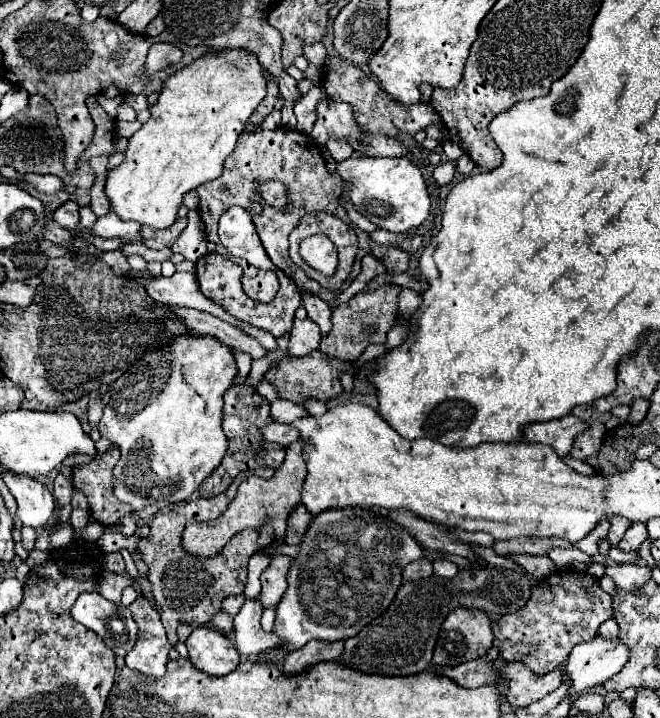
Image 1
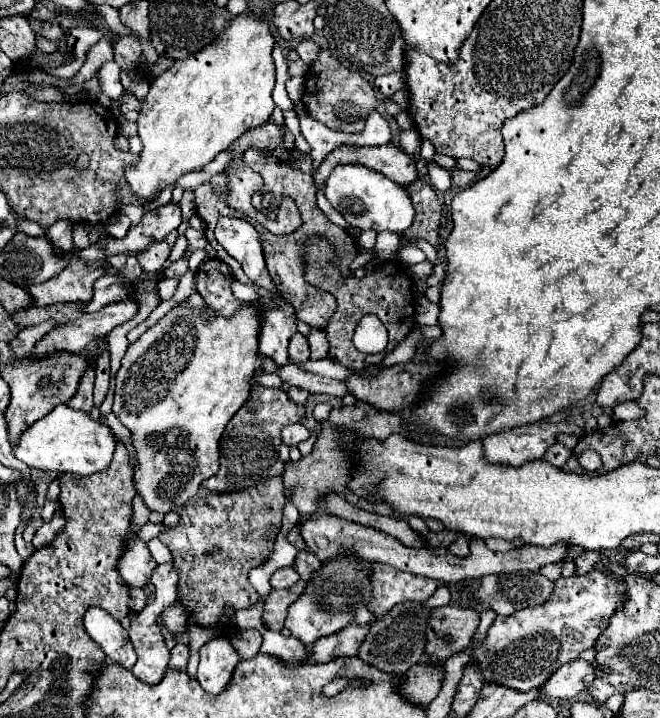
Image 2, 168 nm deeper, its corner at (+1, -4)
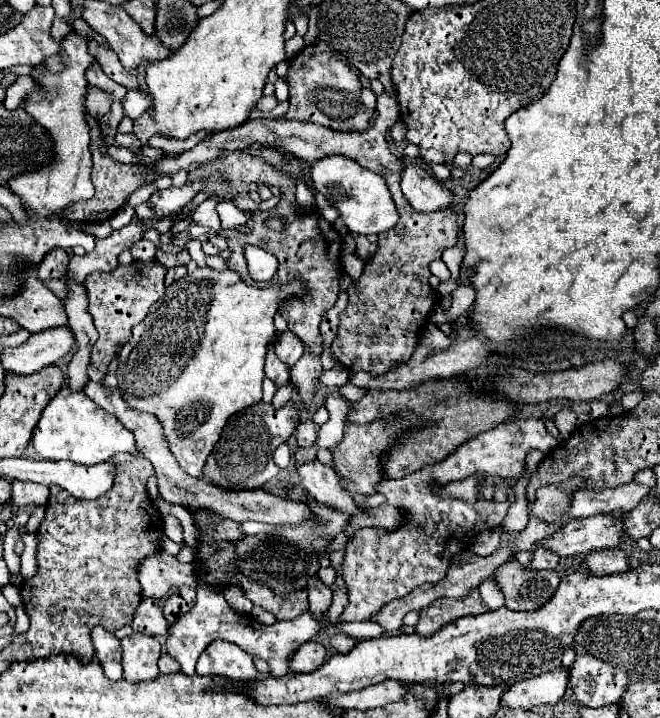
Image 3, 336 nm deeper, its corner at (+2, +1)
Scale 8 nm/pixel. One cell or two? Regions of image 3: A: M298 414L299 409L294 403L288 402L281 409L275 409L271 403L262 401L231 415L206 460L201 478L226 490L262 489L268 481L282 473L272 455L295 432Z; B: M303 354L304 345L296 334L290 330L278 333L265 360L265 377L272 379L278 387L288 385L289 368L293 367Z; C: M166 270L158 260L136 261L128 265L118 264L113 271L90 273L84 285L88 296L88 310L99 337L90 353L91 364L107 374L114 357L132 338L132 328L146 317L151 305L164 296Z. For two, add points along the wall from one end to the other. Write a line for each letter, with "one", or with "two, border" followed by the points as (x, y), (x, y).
A: one
B: two, border (272, 347), (275, 356), (288, 368)
C: one

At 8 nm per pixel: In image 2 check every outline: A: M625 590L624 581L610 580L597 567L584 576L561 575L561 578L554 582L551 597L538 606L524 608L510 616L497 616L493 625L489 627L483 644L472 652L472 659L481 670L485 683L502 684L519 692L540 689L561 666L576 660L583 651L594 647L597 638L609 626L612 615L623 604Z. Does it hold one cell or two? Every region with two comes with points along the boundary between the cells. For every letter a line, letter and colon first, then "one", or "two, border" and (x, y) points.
A: one

